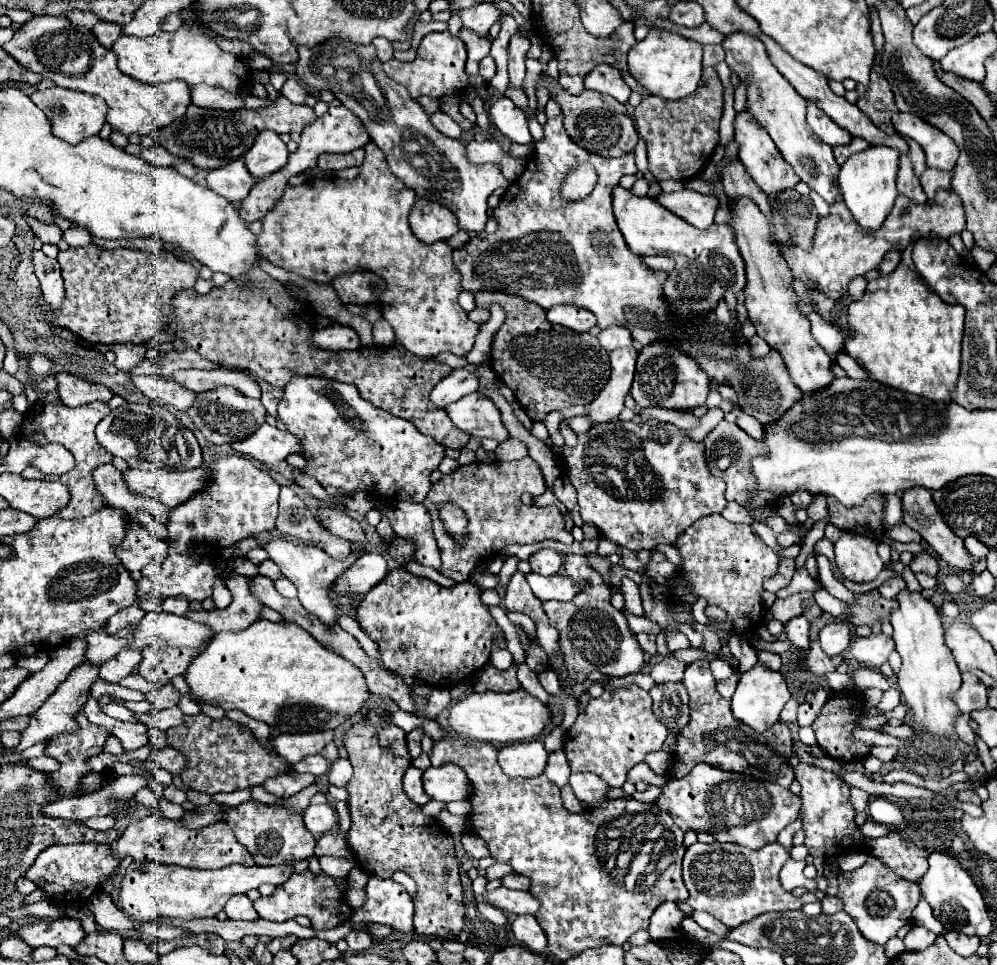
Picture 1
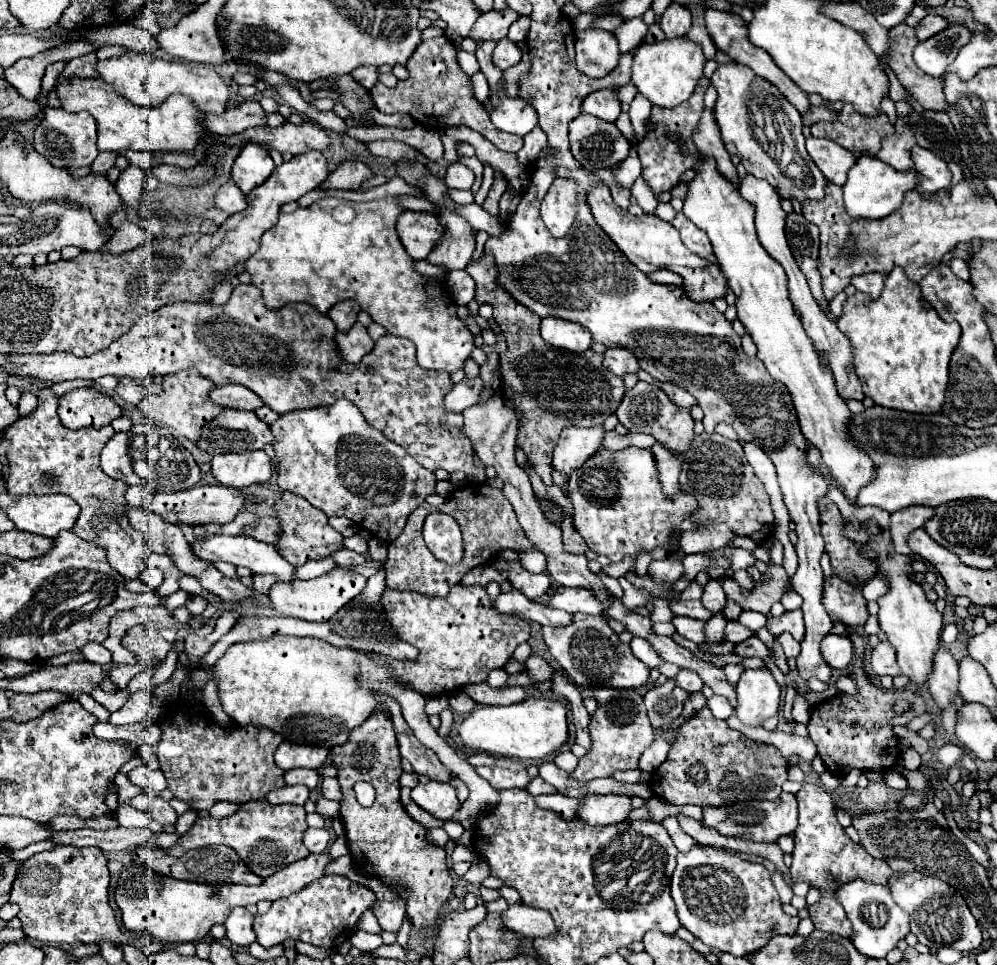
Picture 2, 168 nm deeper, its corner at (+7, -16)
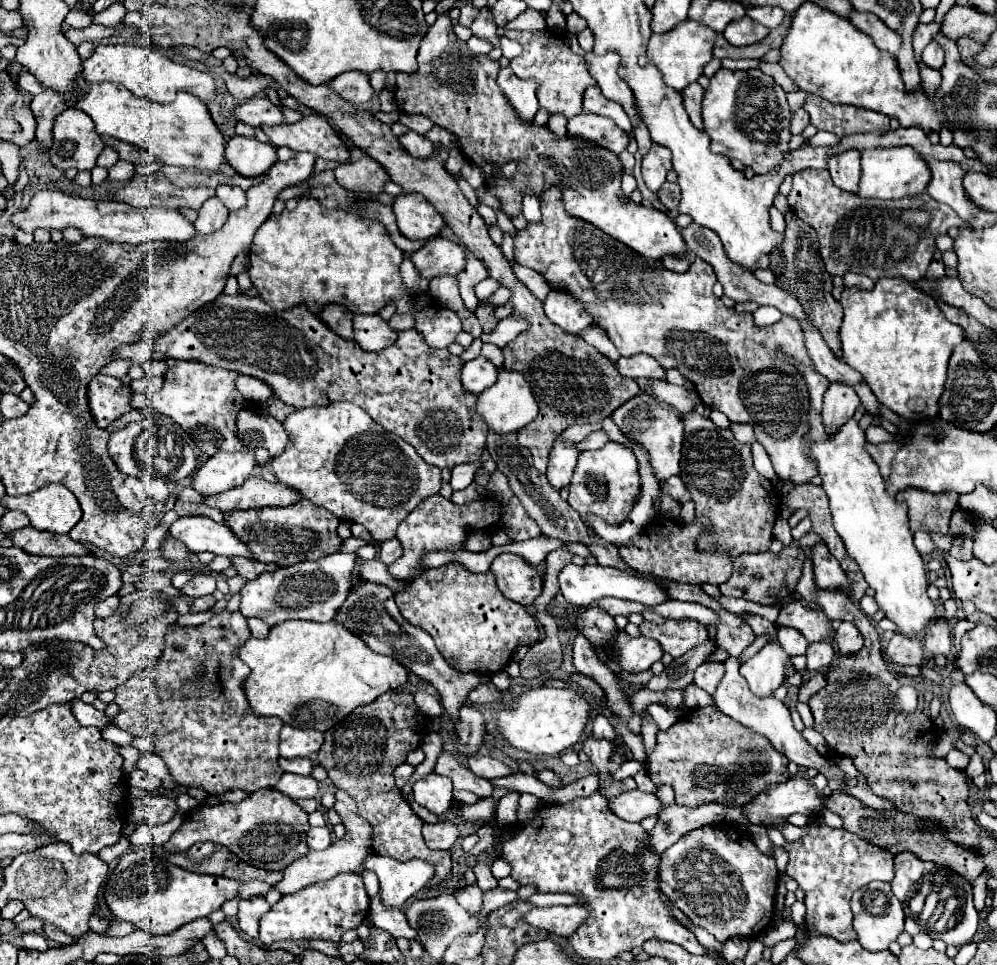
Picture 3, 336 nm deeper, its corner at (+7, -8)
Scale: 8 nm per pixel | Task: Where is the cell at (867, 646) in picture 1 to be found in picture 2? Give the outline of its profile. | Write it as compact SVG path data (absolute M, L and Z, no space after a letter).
M877 644L871 652L869 652L869 664L871 664L871 670L873 674L877 676L883 676L883 674L889 674L889 676L897 676L899 674L899 668L895 664L895 650L891 648L891 644Z

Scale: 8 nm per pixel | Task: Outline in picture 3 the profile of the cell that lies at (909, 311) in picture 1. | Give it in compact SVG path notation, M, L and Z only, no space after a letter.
M903 278L877 280L873 290L845 288L841 294L841 342L845 362L861 372L873 394L905 420L935 416L953 348L963 342L963 330L951 324L931 296L923 296Z

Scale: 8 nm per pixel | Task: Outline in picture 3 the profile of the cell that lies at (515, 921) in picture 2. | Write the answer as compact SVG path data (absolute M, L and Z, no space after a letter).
M553 906L553 908L533 908L525 920L531 926L543 928L549 934L569 938L587 918L587 906Z

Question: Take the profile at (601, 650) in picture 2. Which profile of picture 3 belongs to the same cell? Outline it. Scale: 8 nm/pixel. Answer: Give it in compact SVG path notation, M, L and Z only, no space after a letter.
M625 632L617 634L617 640L613 642L611 654L615 656L615 662L627 670L627 672L643 672L649 670L653 662L661 660L663 648L647 636L631 638Z

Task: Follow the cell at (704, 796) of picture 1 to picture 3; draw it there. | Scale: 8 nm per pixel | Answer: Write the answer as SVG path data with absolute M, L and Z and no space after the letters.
M797 776L787 780L785 784L769 786L765 792L745 804L743 810L751 824L771 826L775 818L787 818L795 812L809 818L819 816L823 810L823 800L819 796L819 790L809 780Z

